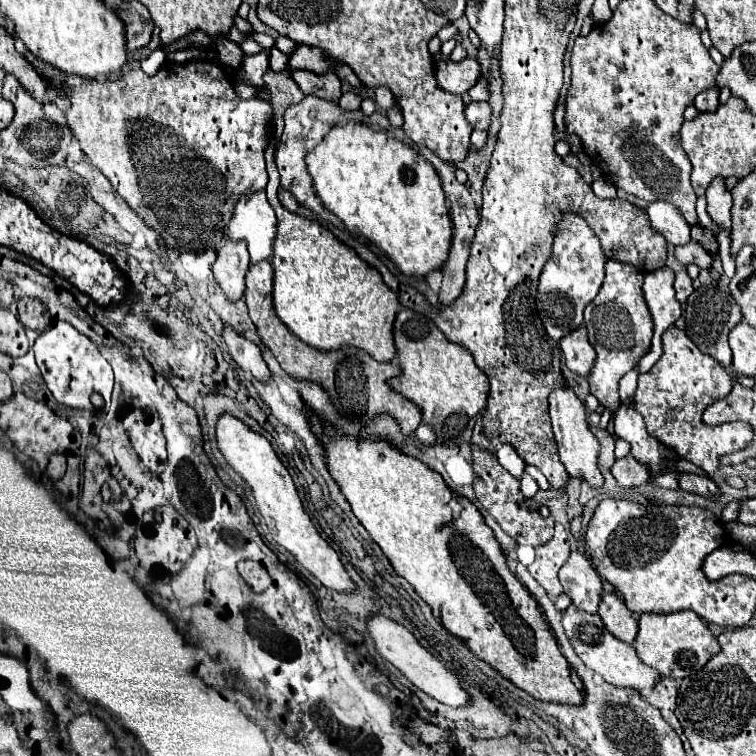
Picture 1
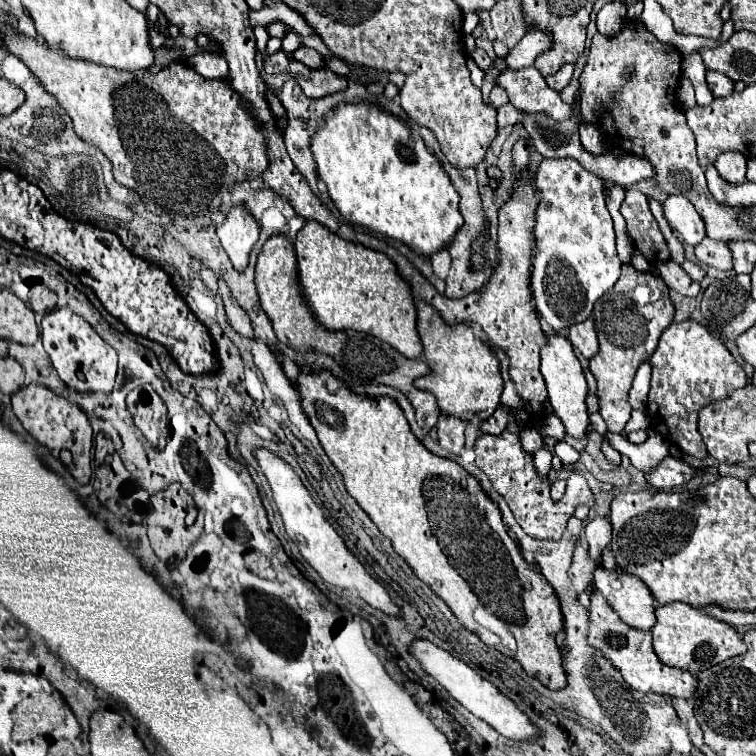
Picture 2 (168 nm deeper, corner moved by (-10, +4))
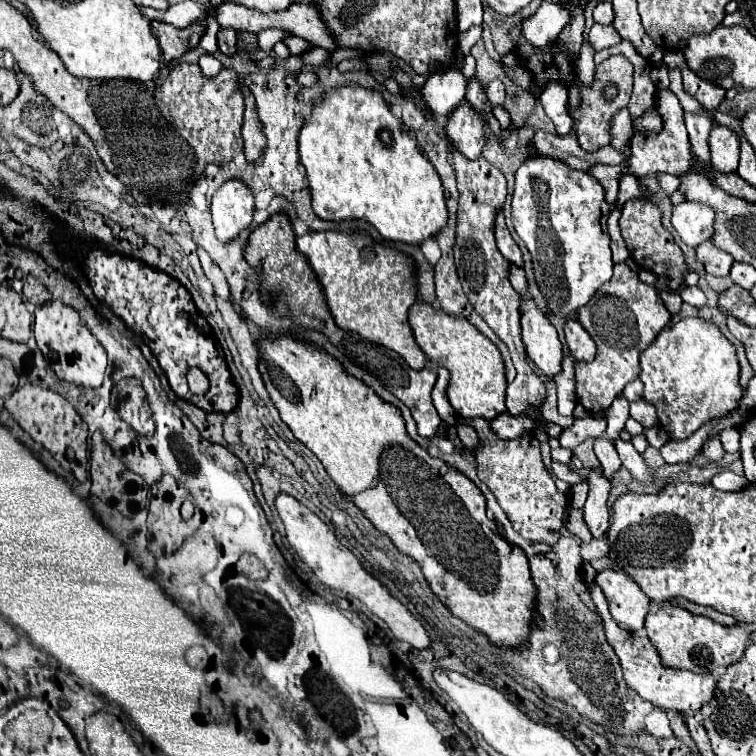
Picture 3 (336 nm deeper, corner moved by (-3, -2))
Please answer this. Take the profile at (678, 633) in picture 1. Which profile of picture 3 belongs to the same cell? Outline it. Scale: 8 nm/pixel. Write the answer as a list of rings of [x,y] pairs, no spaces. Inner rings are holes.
[[[666,605],[646,615],[646,635],[662,657],[662,665],[672,669],[688,669],[692,673],[712,673],[716,667],[728,667],[744,655],[754,633],[752,623],[720,625],[712,619],[688,613],[682,607]]]

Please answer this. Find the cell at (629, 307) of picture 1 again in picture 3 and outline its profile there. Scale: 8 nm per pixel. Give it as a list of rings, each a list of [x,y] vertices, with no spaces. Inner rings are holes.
[[[614,263],[612,279],[604,283],[580,311],[576,311],[576,317],[598,345],[594,361],[580,364],[577,361],[574,365],[576,397],[588,413],[606,413],[612,401],[622,393],[624,385],[640,375],[638,357],[668,325],[670,313],[656,287],[642,283],[638,273],[626,263]]]

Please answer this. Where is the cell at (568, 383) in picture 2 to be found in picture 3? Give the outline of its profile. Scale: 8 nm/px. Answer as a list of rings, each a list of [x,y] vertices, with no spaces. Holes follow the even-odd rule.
[[[512,265],[510,283],[520,295],[520,331],[526,353],[536,367],[540,367],[548,377],[554,377],[560,373],[562,365],[562,345],[558,341],[558,333],[548,321],[546,313],[542,313],[536,301],[530,297],[524,269]]]

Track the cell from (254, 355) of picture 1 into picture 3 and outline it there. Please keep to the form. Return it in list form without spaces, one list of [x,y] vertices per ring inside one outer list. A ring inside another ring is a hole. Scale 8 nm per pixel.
[[[198,247],[198,257],[200,257],[200,263],[202,263],[202,269],[204,269],[206,277],[208,277],[208,279],[212,281],[212,285],[214,285],[216,295],[218,295],[218,297],[222,297],[222,299],[230,299],[228,283],[226,283],[224,273],[220,271],[220,267],[210,259],[210,255],[208,255],[202,247]]]

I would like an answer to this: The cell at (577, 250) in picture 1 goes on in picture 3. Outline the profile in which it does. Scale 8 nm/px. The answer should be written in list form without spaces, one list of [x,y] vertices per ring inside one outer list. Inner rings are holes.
[[[528,157],[516,171],[516,189],[512,195],[512,223],[518,237],[526,243],[538,287],[548,299],[550,309],[562,317],[574,317],[576,311],[586,305],[596,289],[612,277],[612,251],[610,235],[606,229],[610,205],[604,199],[602,185],[588,177],[584,171],[576,171],[566,163],[552,157]]]

